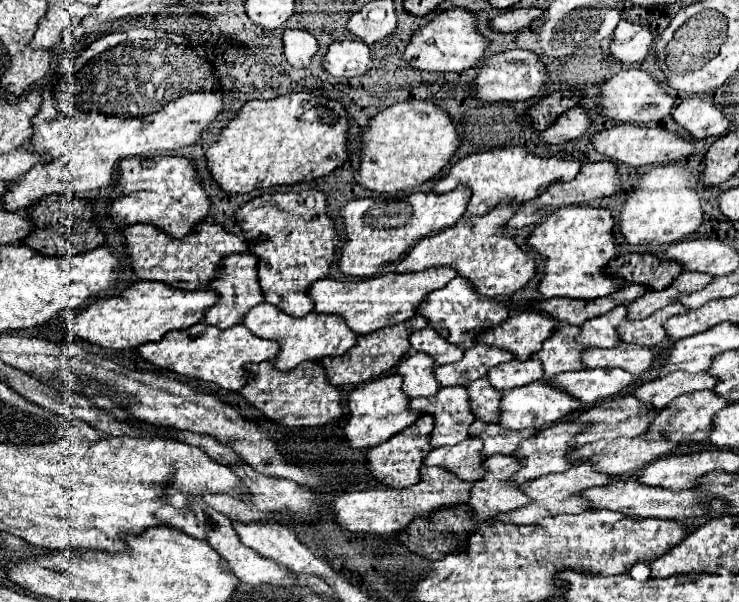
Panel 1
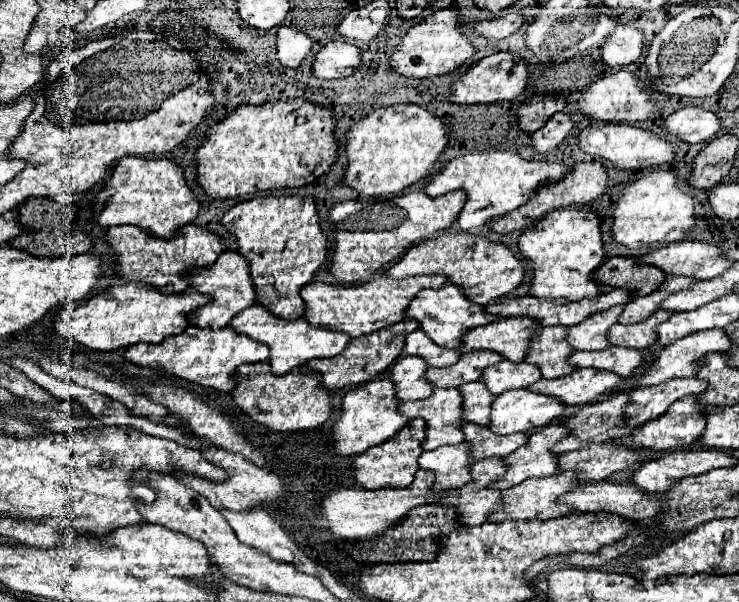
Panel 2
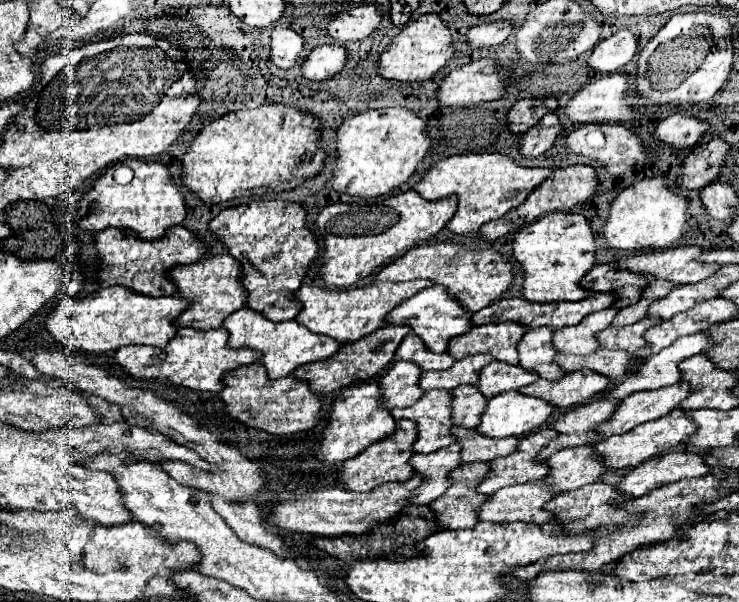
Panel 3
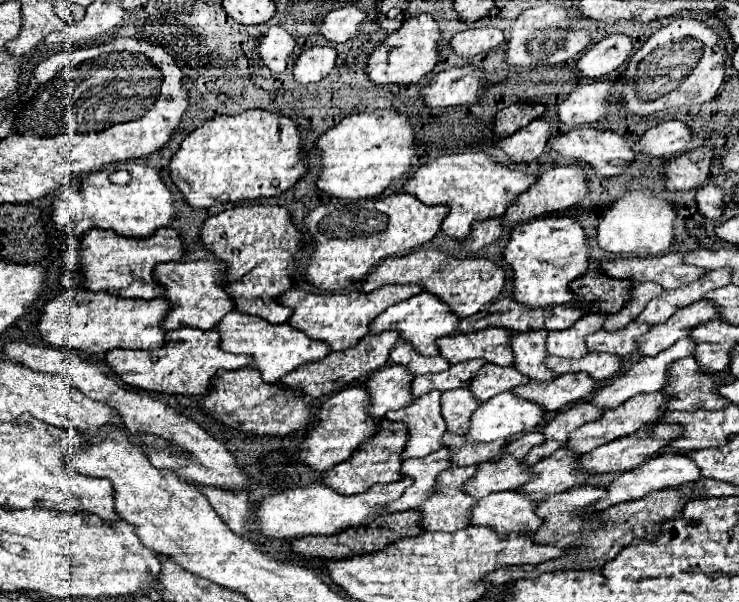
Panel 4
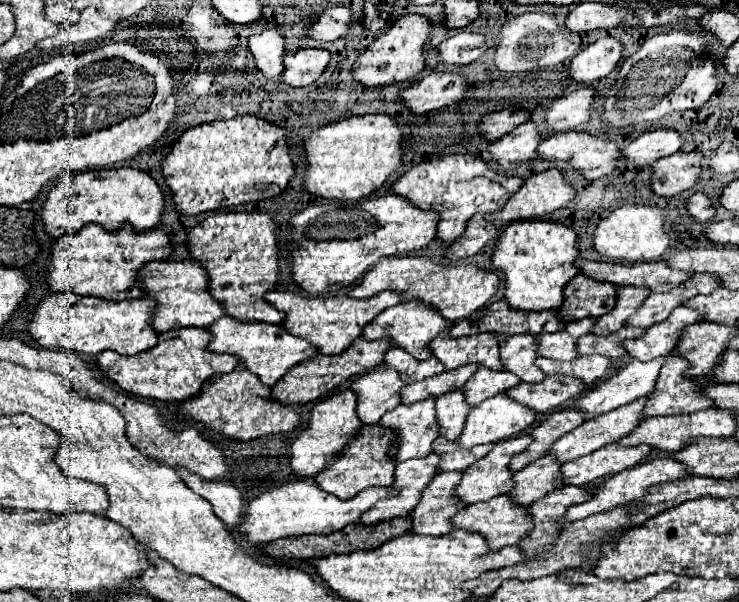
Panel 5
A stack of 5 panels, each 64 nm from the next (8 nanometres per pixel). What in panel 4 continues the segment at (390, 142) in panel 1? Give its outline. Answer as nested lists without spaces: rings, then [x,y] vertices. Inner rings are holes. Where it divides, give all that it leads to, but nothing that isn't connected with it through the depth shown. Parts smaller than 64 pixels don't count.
[[[372,110],[362,114],[346,116],[340,124],[330,128],[316,140],[316,146],[322,150],[322,174],[318,180],[318,188],[330,196],[358,200],[358,198],[376,198],[380,196],[394,180],[404,178],[412,168],[412,156],[420,148],[414,136],[414,124],[400,110]]]

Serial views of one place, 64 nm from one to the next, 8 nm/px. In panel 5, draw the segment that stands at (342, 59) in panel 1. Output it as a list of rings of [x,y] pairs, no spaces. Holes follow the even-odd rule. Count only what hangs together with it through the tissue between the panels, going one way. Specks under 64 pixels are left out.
[[[306,48],[296,54],[284,56],[284,74],[278,82],[288,86],[308,86],[326,70],[330,62],[330,52],[324,48]]]

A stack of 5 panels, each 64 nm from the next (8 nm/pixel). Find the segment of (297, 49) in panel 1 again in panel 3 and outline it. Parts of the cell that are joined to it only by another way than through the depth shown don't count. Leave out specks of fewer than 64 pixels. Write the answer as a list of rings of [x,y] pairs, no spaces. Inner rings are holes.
[[[276,26],[272,32],[272,62],[278,68],[292,68],[304,50],[304,38],[290,28]]]

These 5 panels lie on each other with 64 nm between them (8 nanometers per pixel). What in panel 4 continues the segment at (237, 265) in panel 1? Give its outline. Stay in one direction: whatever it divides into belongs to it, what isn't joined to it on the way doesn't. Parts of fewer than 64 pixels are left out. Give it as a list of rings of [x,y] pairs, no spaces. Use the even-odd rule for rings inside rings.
[[[196,260],[196,262],[166,262],[156,266],[156,278],[160,284],[168,288],[168,298],[172,302],[172,312],[162,322],[162,328],[176,330],[176,328],[200,328],[212,330],[218,326],[222,316],[236,310],[234,300],[226,292],[224,286],[224,272],[226,264],[222,260]]]

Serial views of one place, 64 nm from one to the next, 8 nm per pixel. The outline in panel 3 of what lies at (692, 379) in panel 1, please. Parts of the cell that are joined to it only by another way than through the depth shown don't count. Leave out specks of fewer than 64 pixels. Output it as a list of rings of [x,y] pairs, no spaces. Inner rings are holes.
[[[676,382],[672,386],[664,386],[658,390],[634,392],[632,396],[624,398],[620,402],[618,410],[614,412],[614,416],[598,428],[602,434],[600,440],[604,440],[612,434],[624,434],[644,422],[658,420],[660,416],[666,416],[690,392],[692,392],[692,388],[688,386],[688,382]]]

